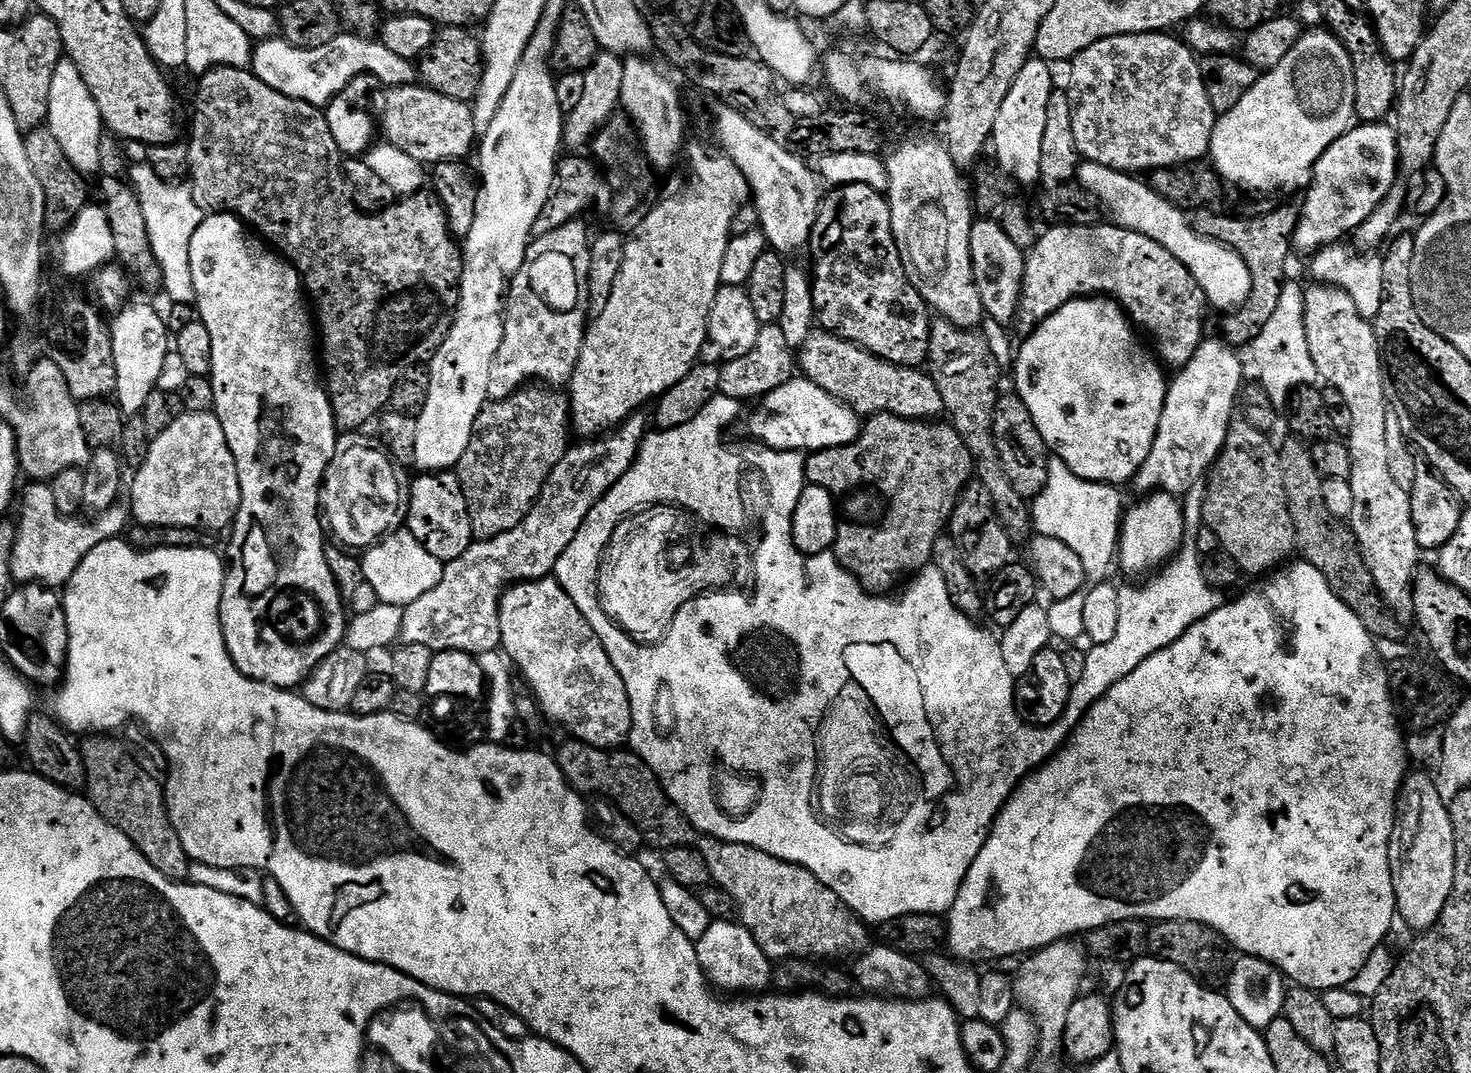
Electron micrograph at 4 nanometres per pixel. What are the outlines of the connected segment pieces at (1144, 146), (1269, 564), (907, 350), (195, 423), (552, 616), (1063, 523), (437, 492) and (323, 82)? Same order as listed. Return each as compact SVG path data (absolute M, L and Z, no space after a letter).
M1143 32L1142 34L1102 38L1098 42L1094 42L1094 46L1090 46L1072 57L1070 67L1072 67L1072 73L1068 76L1066 91L1072 103L1072 113L1074 114L1074 142L1084 160L1093 160L1119 172L1148 174L1157 168L1174 168L1200 162L1209 155L1212 146L1212 131L1216 128L1218 114L1210 106L1210 94L1206 94L1206 82L1202 82L1202 70L1197 53L1193 52L1183 39L1176 37L1175 40L1172 34L1164 32Z
M1237 419L1231 423L1224 448L1212 465L1210 475L1206 480L1208 489L1202 513L1203 527L1214 530L1214 534L1218 534L1222 551L1230 554L1234 562L1238 562L1241 573L1244 574L1248 572L1271 573L1289 559L1287 556L1291 552L1297 551L1294 522L1286 502L1286 490L1282 486L1280 454L1277 445L1275 443L1272 445L1268 440L1271 440L1269 433L1259 432L1244 419Z
M842 184L829 192L832 193L829 196L827 193L820 201L820 213L812 227L810 241L810 253L816 263L810 268L810 279L819 327L865 348L886 362L907 368L920 368L927 358L933 321L930 319L928 303L918 294L902 266L902 258L894 242L887 199L870 186L861 184Z
M215 411L185 412L178 417L161 436L151 441L145 461L132 478L130 512L135 523L145 528L182 526L201 530L227 529L240 509L242 490L238 482L238 466L234 462L234 454L230 454L222 422L216 417Z
M556 579L523 580L520 584L505 587L504 592L500 595L500 648L516 663L517 670L524 675L525 682L532 687L529 688L531 695L535 696L540 711L544 713L544 719L549 725L557 724L558 727L565 728L571 739L581 740L592 748L616 750L629 743L632 734L632 707L630 698L626 694L626 682L622 682L622 674L618 674L618 670L614 670L614 662L610 662L604 649L604 643L598 638L598 634L594 634L590 622L586 622L586 618L582 618L582 610L578 610L578 606L574 606L570 594L566 594L566 590L562 590L562 586Z
M1055 458L1049 459L1046 486L1031 501L1031 519L1035 531L1046 538L1058 538L1058 542L1066 542L1084 567L1084 578L1089 585L1099 584L1109 579L1108 571L1118 560L1120 546L1120 526L1126 512L1126 503L1120 497L1121 489L1110 484L1095 484L1092 480L1078 478L1066 466L1066 462Z
M455 471L425 472L417 475L412 489L406 492L406 530L434 558L447 562L466 554L468 547L474 543L470 526L470 510L466 506L466 494L462 494L462 486Z
M341 34L334 37L326 46L317 48L295 48L282 38L259 41L252 49L250 70L266 82L270 90L298 98L302 102L314 105L321 110L327 109L328 103L342 90L349 86L365 72L376 80L381 80L388 88L402 88L406 84L416 84L418 68L406 58L398 58L379 39L363 40L360 36Z

